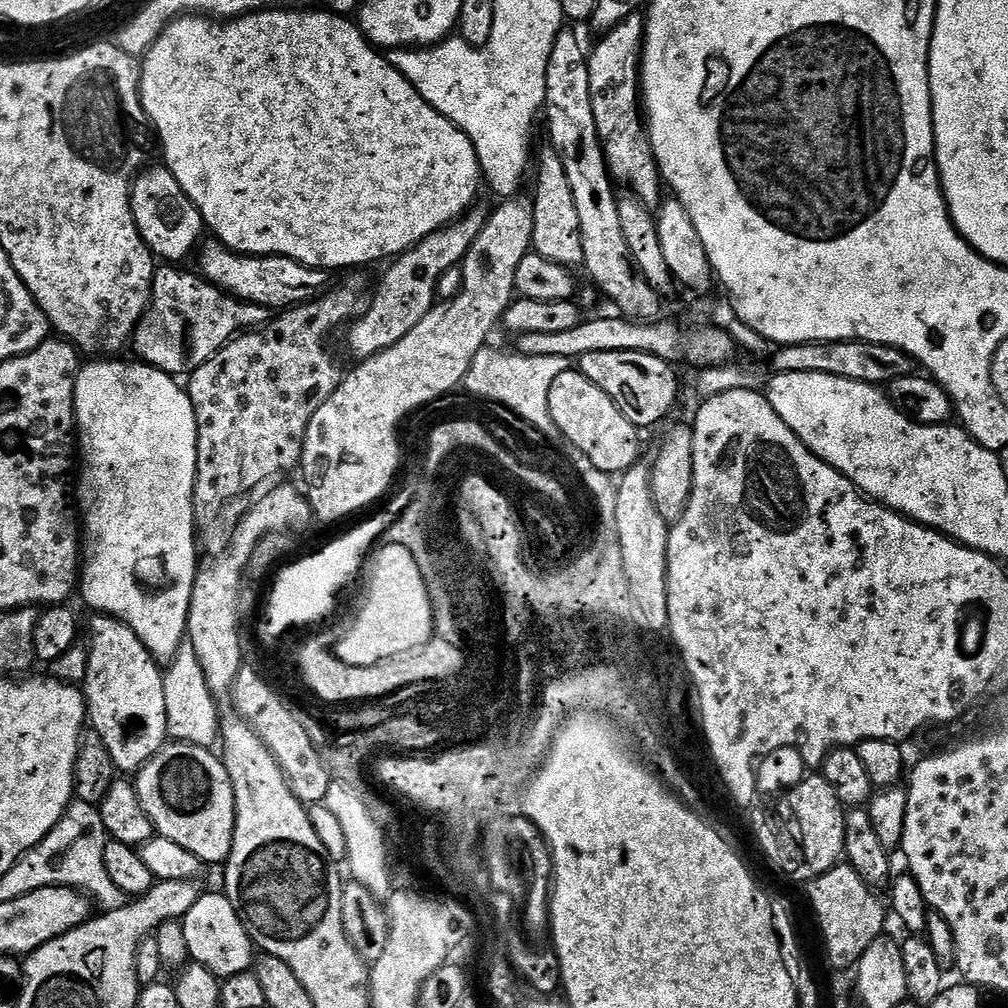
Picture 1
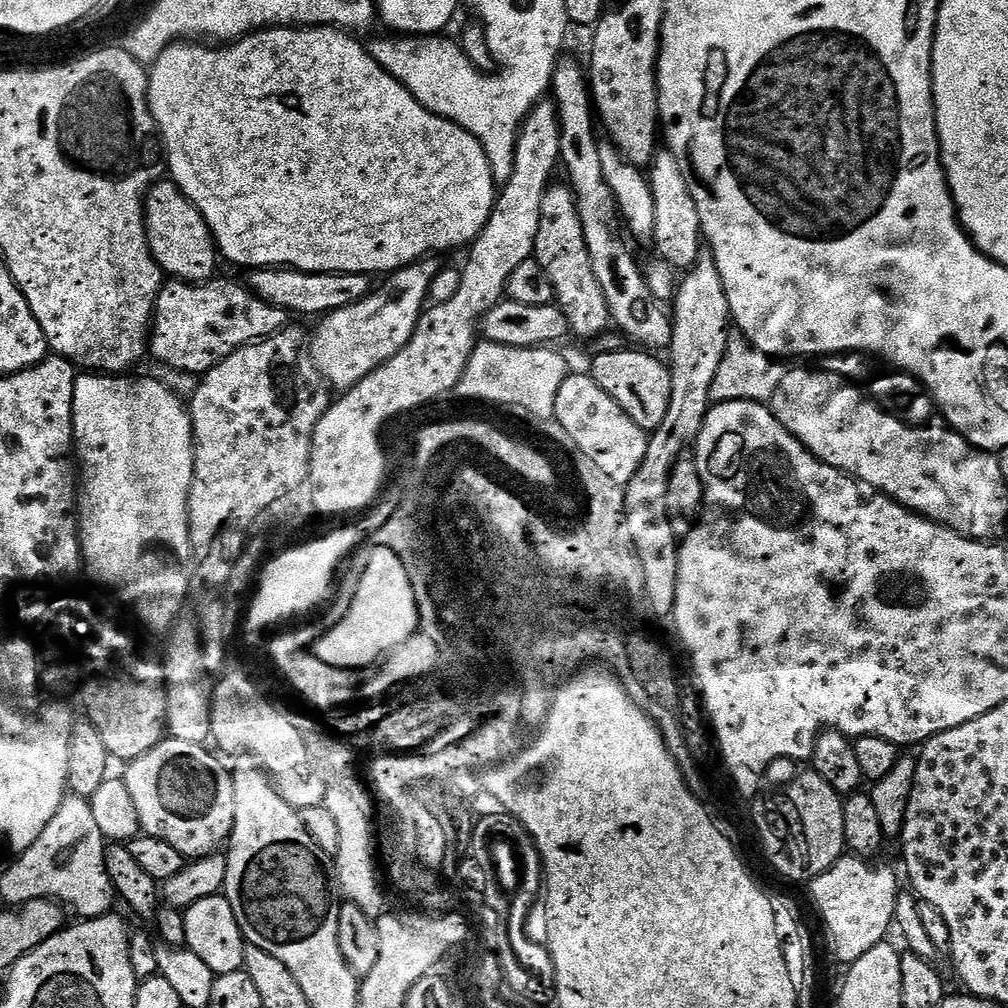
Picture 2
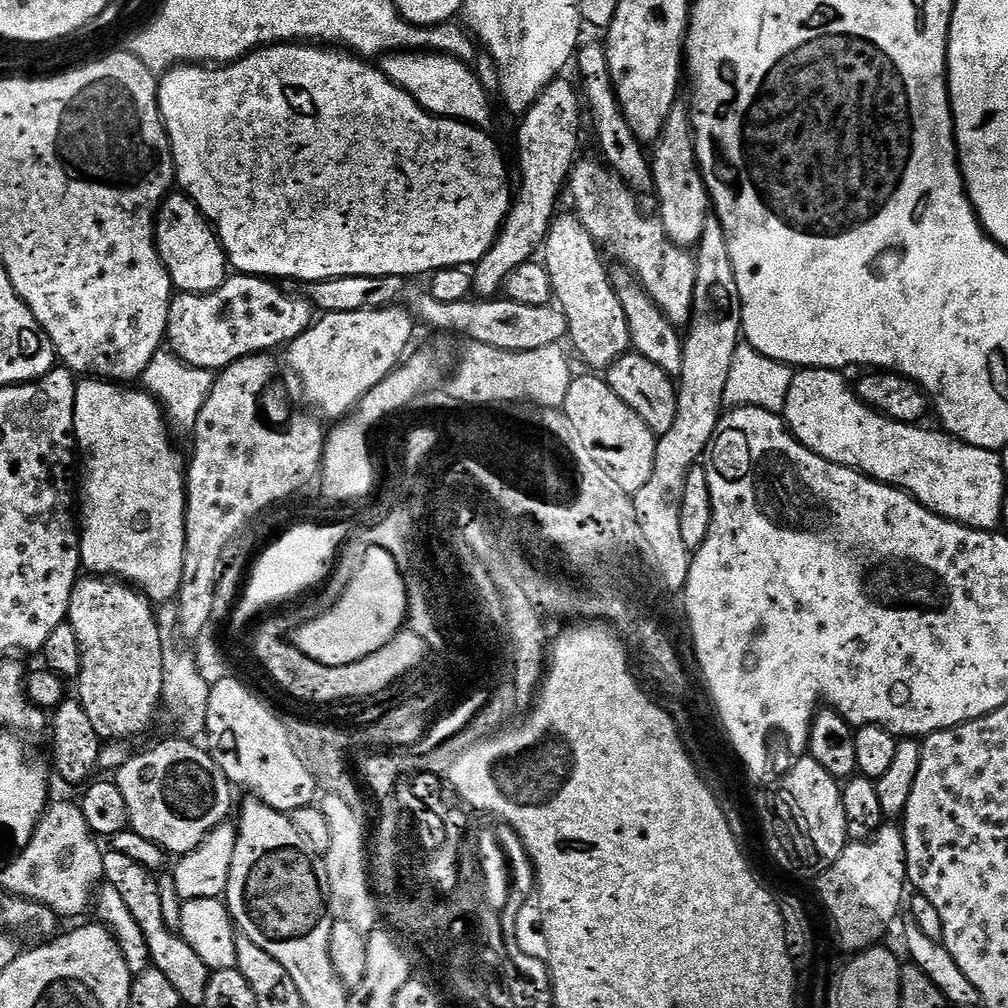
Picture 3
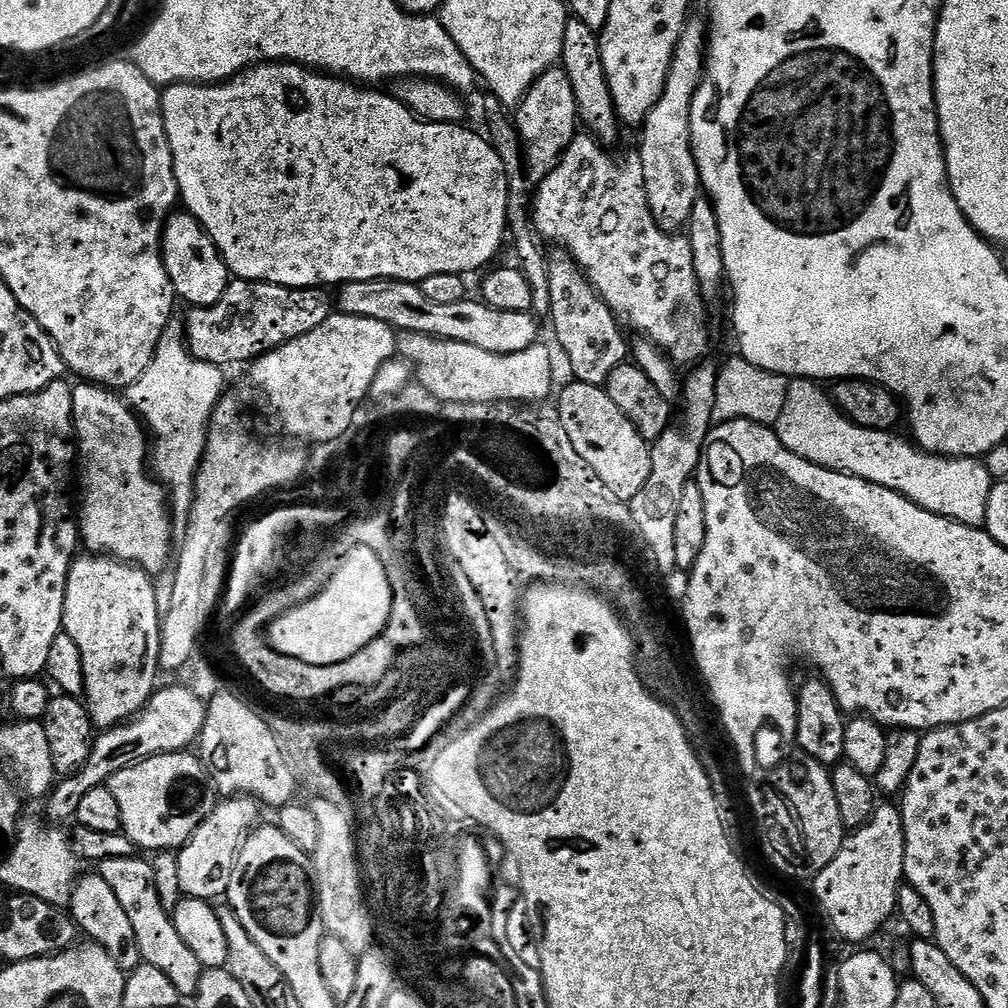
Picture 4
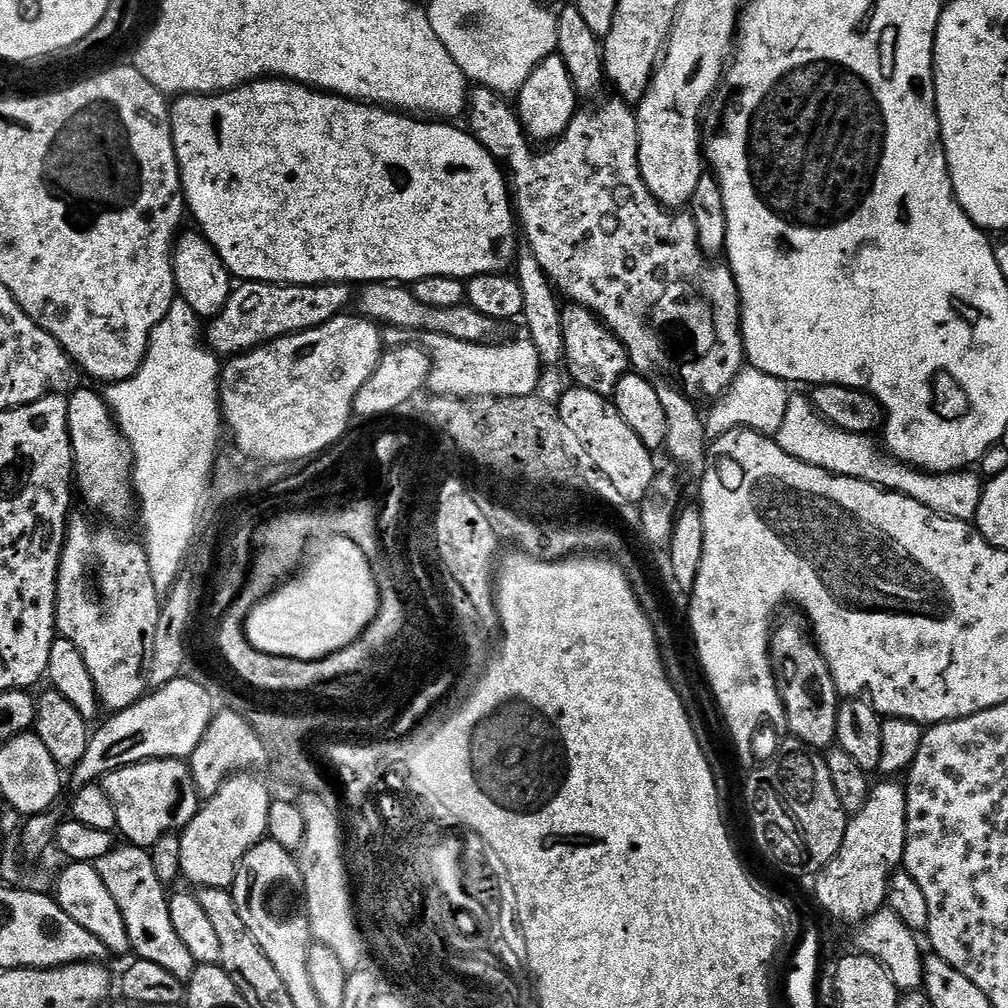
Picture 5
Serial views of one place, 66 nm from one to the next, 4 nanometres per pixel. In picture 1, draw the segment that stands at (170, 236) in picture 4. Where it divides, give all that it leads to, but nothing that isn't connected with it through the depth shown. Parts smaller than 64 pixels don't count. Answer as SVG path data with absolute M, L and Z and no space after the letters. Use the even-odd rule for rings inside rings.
M166 166L145 167L132 182L132 213L134 222L152 252L160 262L180 262L201 247L206 236L206 225L202 214L190 202L186 190L178 186L178 178Z

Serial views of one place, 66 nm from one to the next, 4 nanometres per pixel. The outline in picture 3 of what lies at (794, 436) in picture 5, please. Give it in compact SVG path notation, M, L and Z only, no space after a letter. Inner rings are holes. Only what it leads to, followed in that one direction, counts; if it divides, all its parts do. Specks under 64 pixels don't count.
M802 368L799 369L793 375L792 381L790 382L790 390L786 394L786 402L784 403L784 410L782 413L782 419L788 429L789 432L792 433L793 436L795 436L796 441L800 443L802 446L808 448L810 451L812 451L814 454L818 454L822 458L826 458L831 462L832 464L841 464L842 466L846 466L847 468L854 468L857 472L862 472L866 476L871 476L872 479L877 480L879 484L891 484L892 487L900 489L902 492L907 492L908 495L913 496L916 501L919 502L921 506L924 508L929 508L934 514L938 514L942 518L946 518L947 520L953 520L955 524L967 524L969 528L979 528L981 530L992 530L995 529L997 526L996 523L1000 520L1000 507L1004 504L1004 480L1006 480L1006 473L1002 470L1002 466L1000 465L1000 454L999 451L993 450L991 448L975 448L974 446L970 446L969 444L963 444L960 440L954 440L951 436L945 434L943 431L935 430L936 432L927 432L926 429L920 428L924 426L917 426L916 424L900 424L897 420L887 420L885 416L879 416L876 412L872 411L871 409L868 409L865 407L863 403L861 403L860 400L857 400L855 393L850 389L850 384L847 384L846 381L843 380L841 373L839 371L830 369L830 368Z

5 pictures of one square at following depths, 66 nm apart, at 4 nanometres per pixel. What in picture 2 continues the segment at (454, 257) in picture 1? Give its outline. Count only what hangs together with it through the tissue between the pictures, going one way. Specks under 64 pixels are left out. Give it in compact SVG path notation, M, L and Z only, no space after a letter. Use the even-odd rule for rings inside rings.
M425 258L418 264L398 269L385 279L388 281L381 288L379 285L368 295L363 296L357 304L351 304L337 312L327 313L317 323L321 324L317 326L316 333L313 336L311 333L310 336L312 364L334 387L340 388L339 390L354 387L358 382L362 382L362 378L366 378L371 372L378 370L378 366L390 362L390 358L394 358L394 354L398 354L398 350L402 350L402 346L406 346L406 342L410 342L410 338L416 332L420 317L424 315L426 305L429 303L430 282L434 282L434 278L442 267L441 261L436 260L439 259Z

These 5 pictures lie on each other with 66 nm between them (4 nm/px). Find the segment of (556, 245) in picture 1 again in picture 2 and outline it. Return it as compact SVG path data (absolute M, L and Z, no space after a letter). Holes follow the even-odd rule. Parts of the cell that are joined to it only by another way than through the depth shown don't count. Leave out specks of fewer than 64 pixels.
M567 183L549 184L542 198L542 218L538 222L534 259L550 278L555 303L562 314L566 314L569 333L589 342L605 335L612 324L612 315L606 306L606 294L602 294L602 286L598 286L598 278L594 278L594 266L590 266L590 254L586 250L586 234L578 214L576 193Z

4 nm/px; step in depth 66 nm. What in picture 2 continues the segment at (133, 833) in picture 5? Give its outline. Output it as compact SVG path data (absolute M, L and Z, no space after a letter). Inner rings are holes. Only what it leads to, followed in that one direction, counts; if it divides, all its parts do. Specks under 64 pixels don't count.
M165 738L155 744L146 754L131 761L122 773L126 790L134 798L134 807L138 809L140 831L145 836L162 838L170 842L185 858L199 858L219 853L227 845L234 826L234 782L232 772L224 769L224 764L212 752L204 749L203 743L178 741Z

